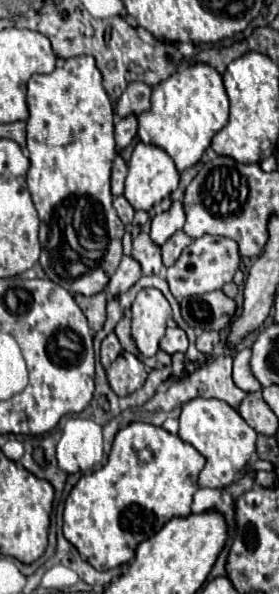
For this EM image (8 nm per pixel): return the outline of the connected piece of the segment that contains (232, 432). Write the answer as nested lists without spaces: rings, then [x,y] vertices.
[[[196,397],[196,399],[188,401],[182,407],[178,421],[180,421],[178,437],[184,443],[190,443],[196,451],[200,451],[206,457],[206,465],[200,471],[200,479],[198,479],[200,487],[222,489],[222,487],[230,485],[236,479],[238,471],[256,453],[258,433],[228,403],[224,403],[220,399]]]

